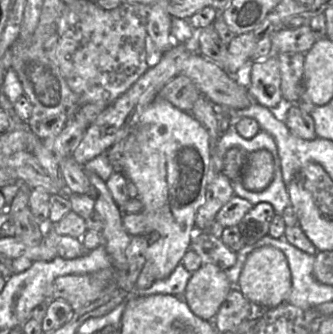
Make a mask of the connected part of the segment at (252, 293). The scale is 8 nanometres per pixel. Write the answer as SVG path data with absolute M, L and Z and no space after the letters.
M263 246L247 257L237 288L255 307L274 308L286 302L291 286L291 272L284 253Z

